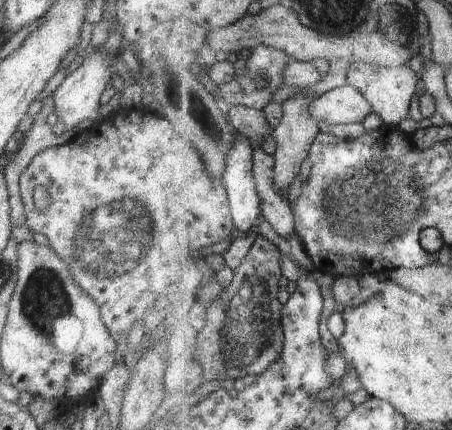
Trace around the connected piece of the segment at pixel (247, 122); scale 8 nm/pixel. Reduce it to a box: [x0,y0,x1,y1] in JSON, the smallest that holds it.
[227,105,273,147]

